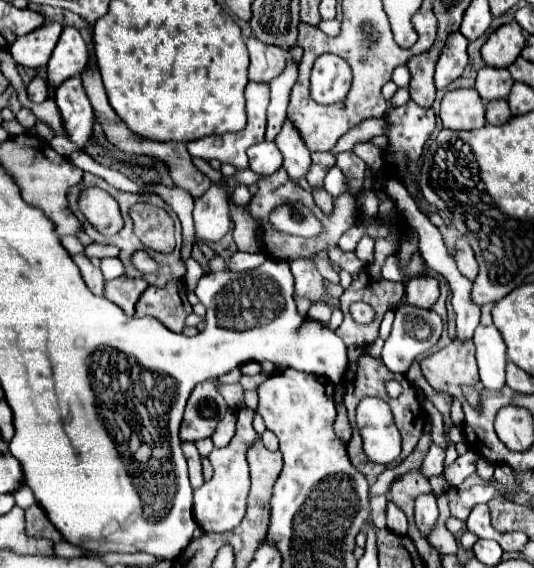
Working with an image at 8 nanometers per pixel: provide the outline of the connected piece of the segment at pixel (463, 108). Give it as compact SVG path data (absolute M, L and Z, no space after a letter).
M473 88L449 90L441 100L441 122L449 130L477 130L485 126L485 104Z

